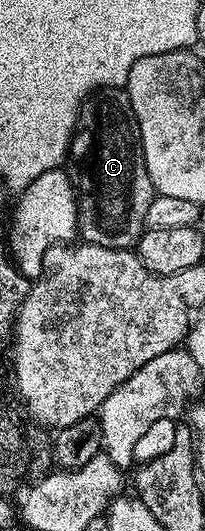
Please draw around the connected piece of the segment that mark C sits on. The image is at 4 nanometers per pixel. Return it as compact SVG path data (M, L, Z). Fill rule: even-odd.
M103 87L90 94L82 102L78 113L78 123L68 150L68 172L70 182L78 199L78 233L87 245L99 245L109 249L133 250L147 228L145 216L149 204L156 196L156 190L150 177L134 177L138 161L144 159L142 136L138 133L138 124L132 111L130 96L122 87Z

